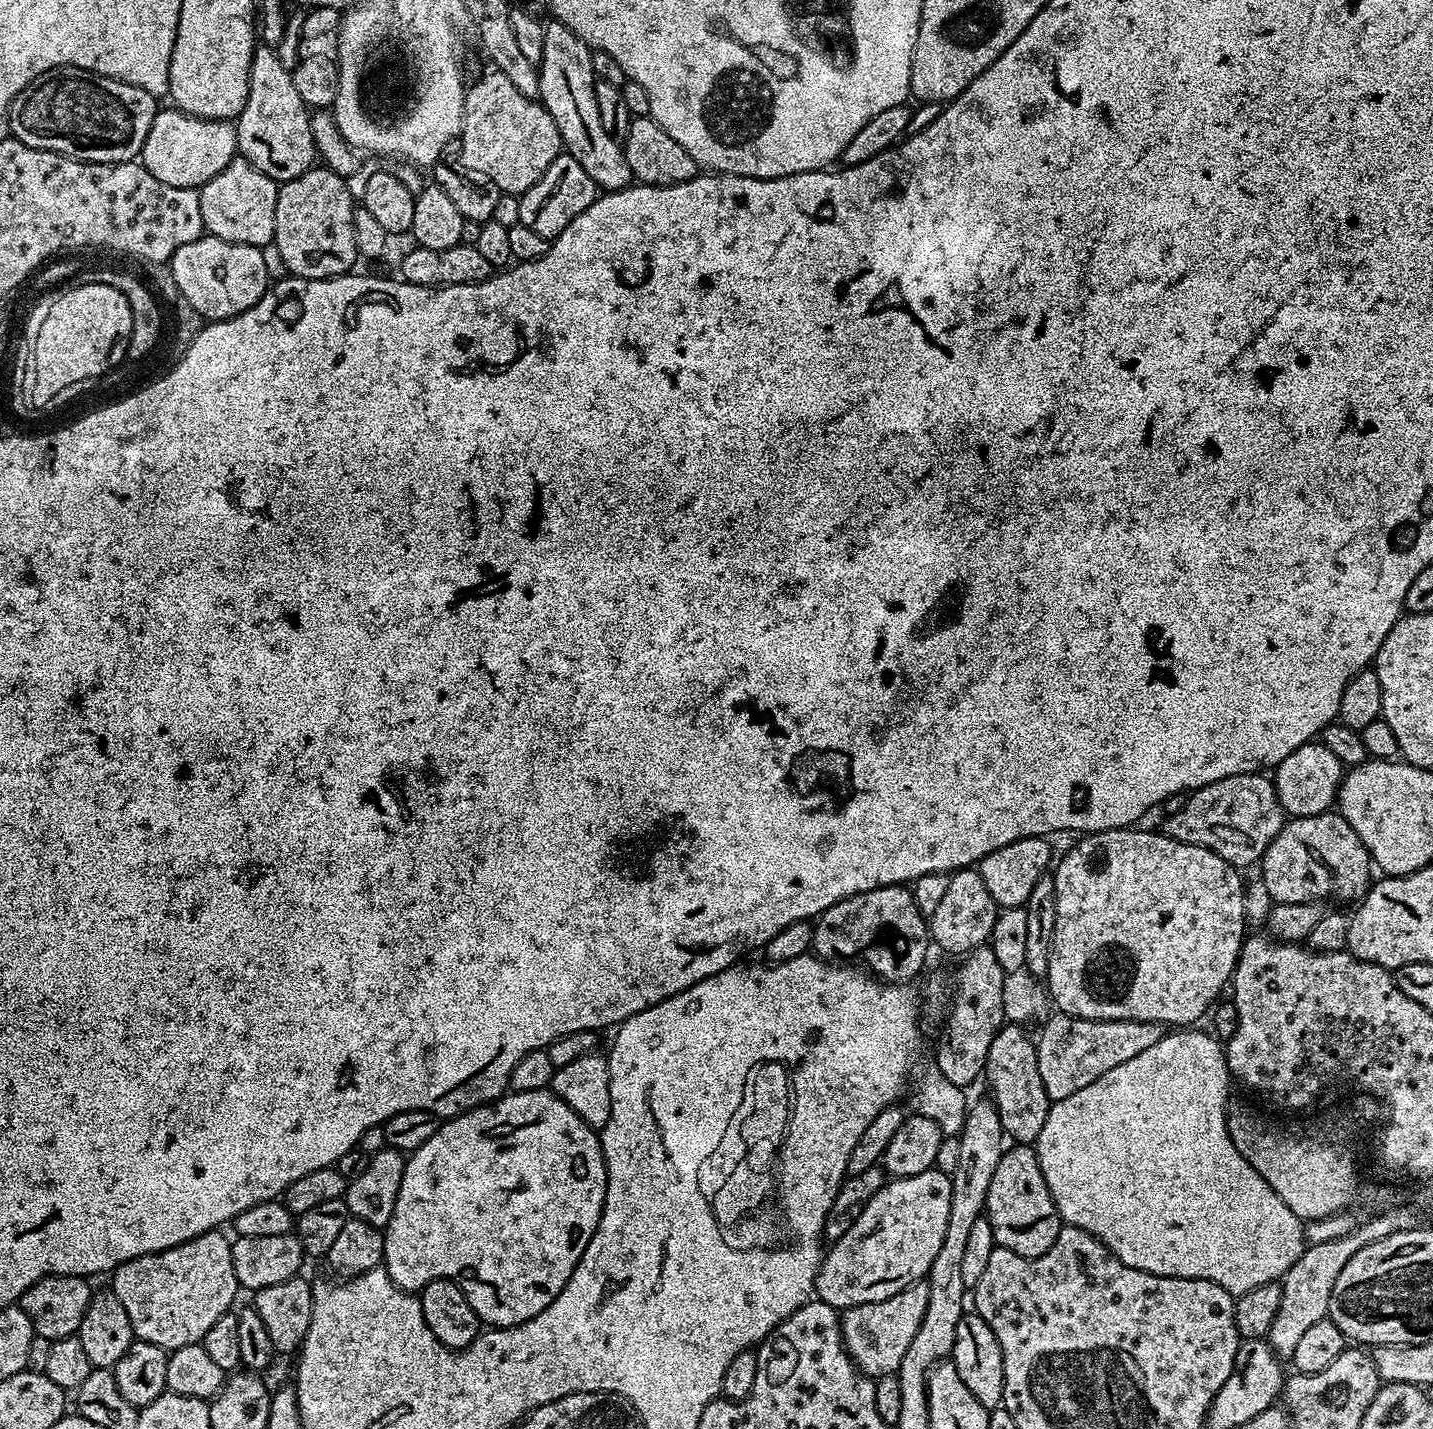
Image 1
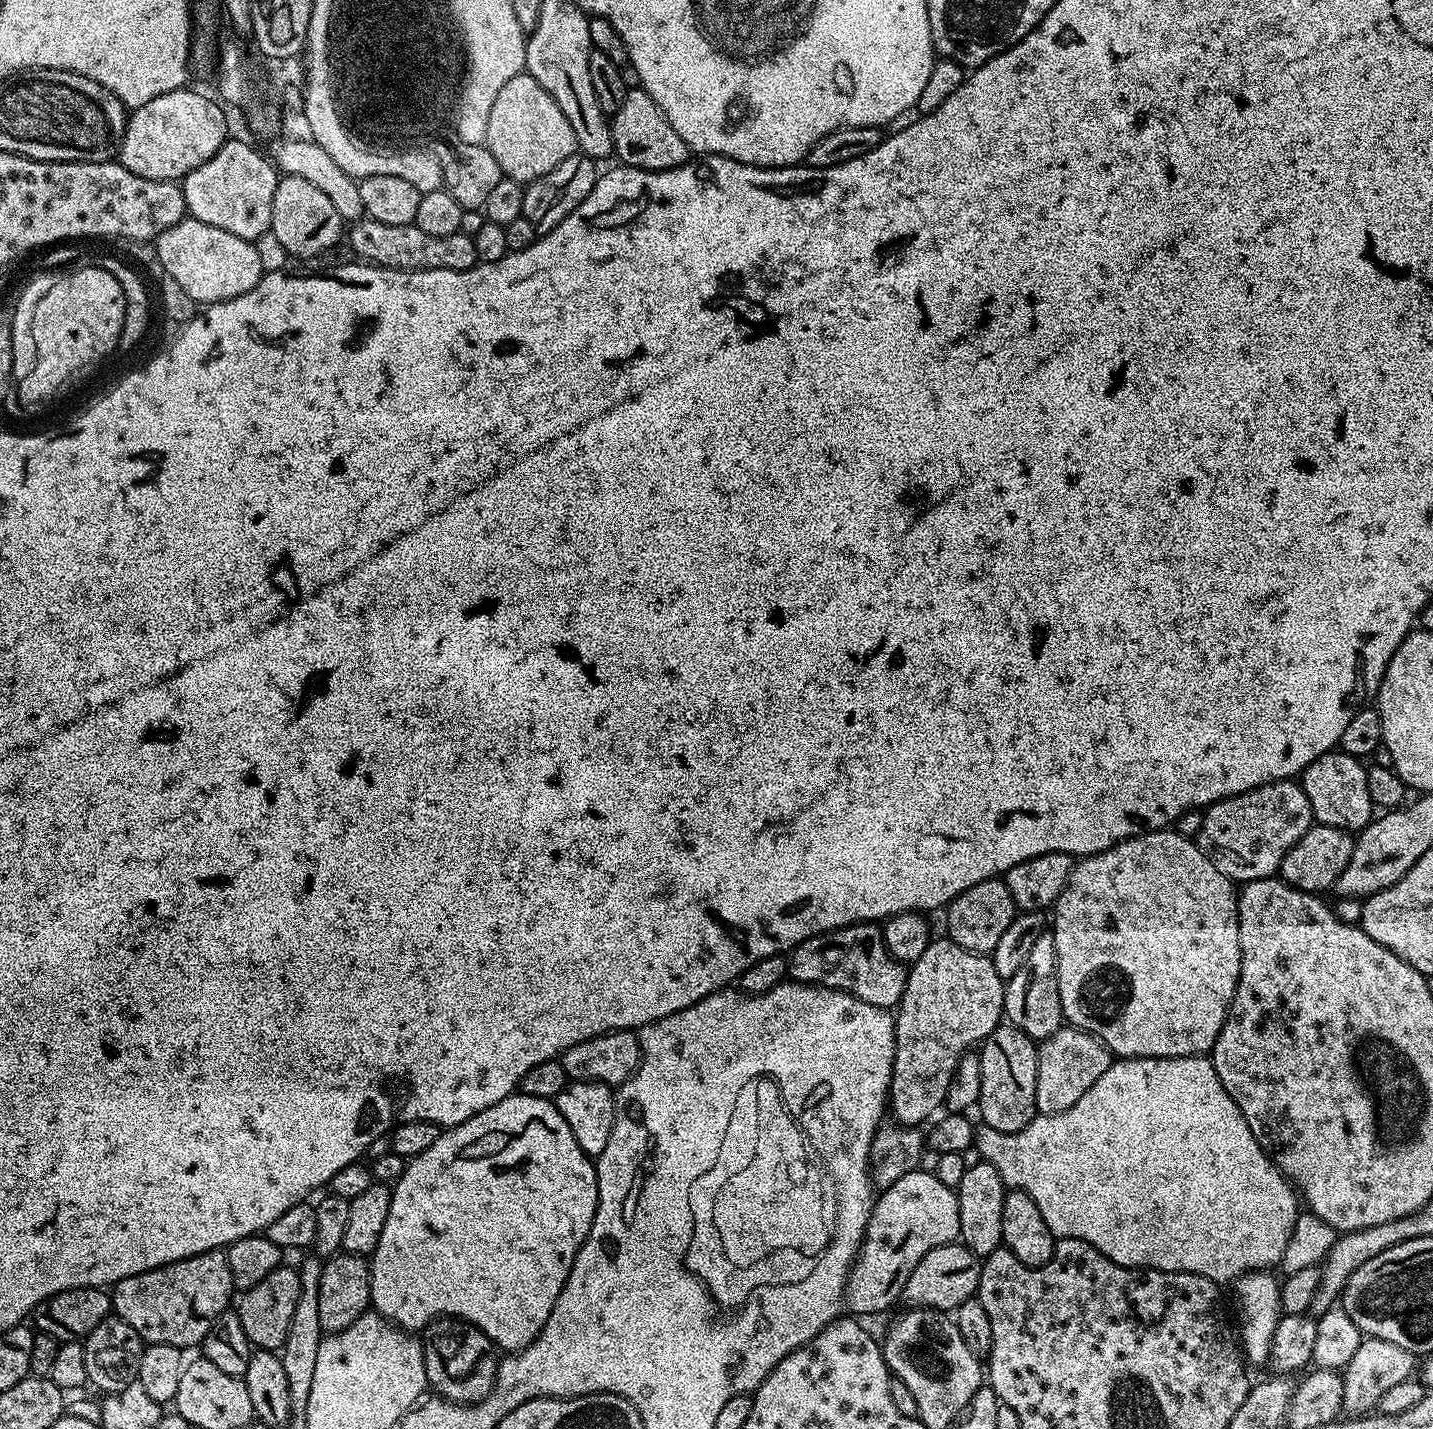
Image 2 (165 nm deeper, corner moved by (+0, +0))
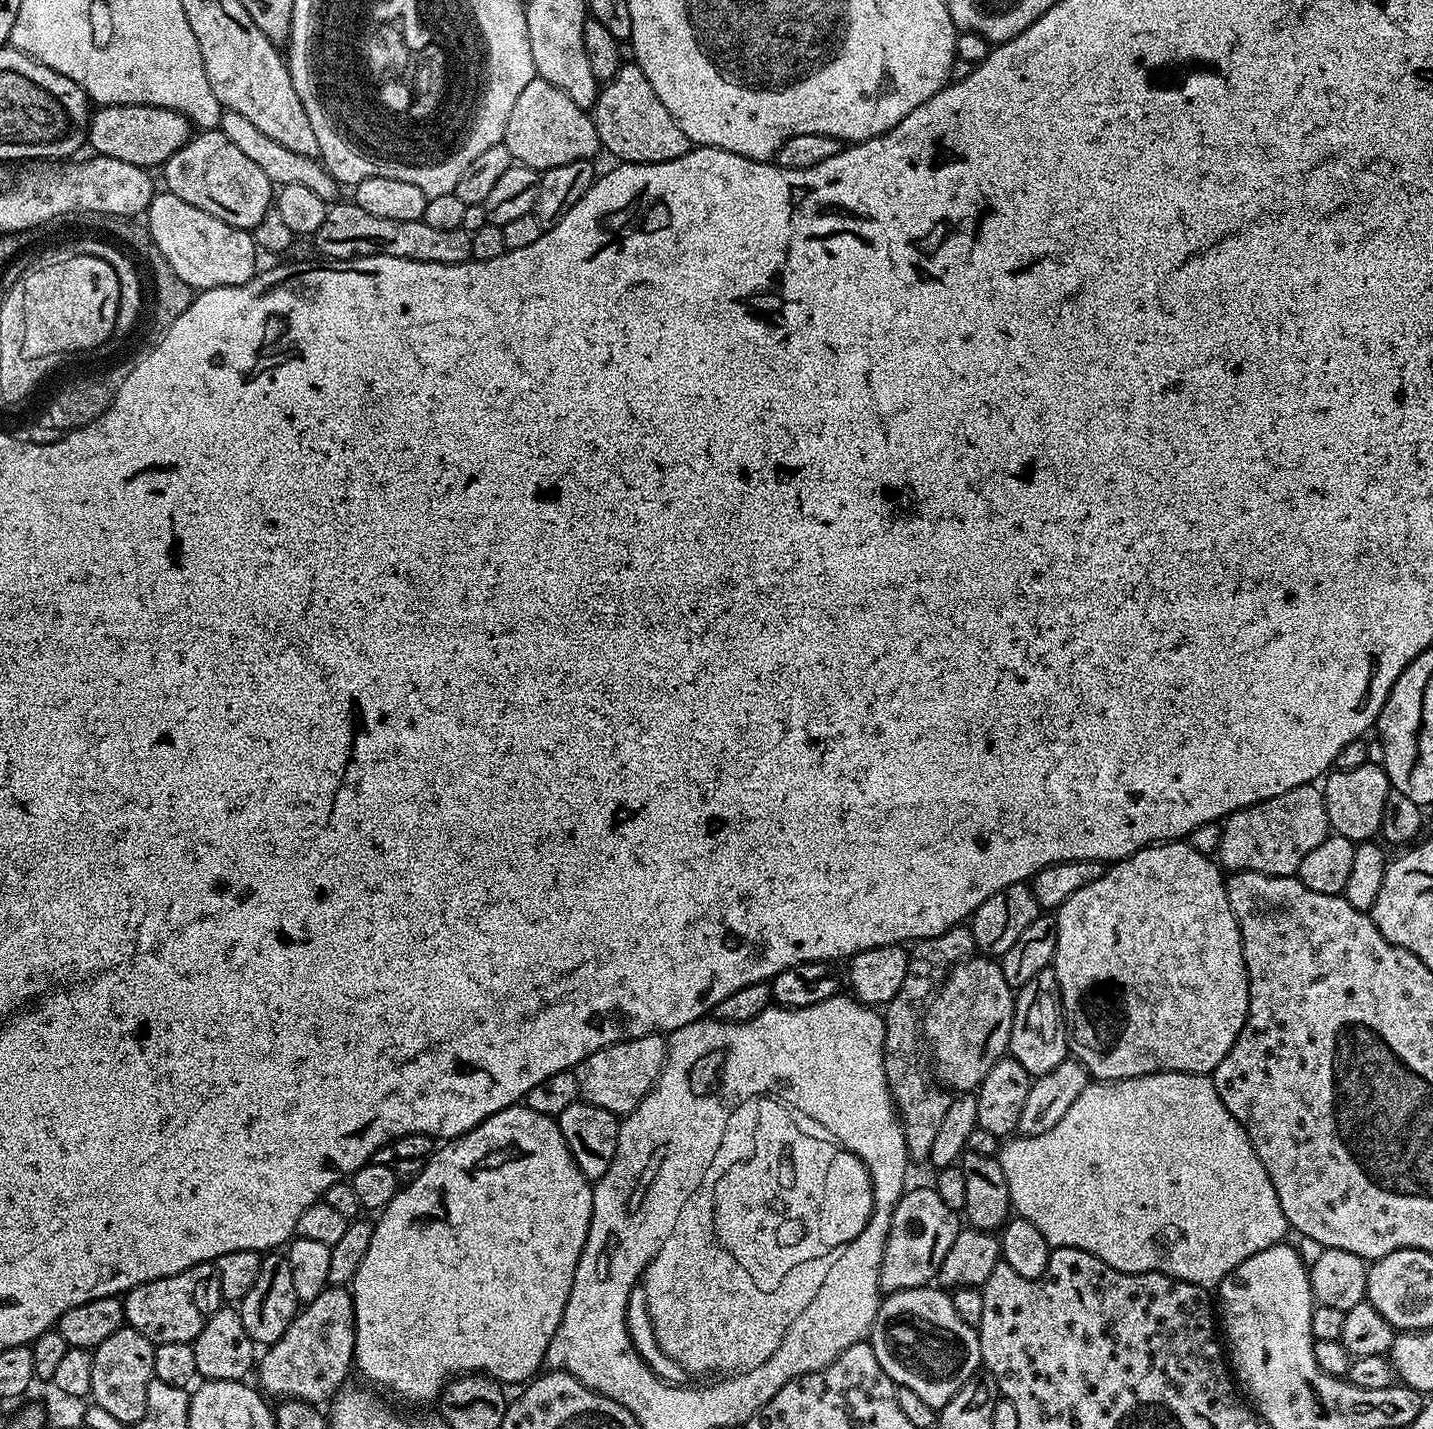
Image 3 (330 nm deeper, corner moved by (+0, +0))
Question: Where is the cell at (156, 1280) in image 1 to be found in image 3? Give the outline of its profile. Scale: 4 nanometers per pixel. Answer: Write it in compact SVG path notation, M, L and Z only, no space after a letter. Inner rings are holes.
M199 1264L190 1270L182 1270L182 1274L146 1282L142 1286L130 1289L123 1297L123 1301L127 1327L138 1330L138 1334L142 1334L153 1344L166 1342L191 1344L204 1323L222 1304L216 1265Z

